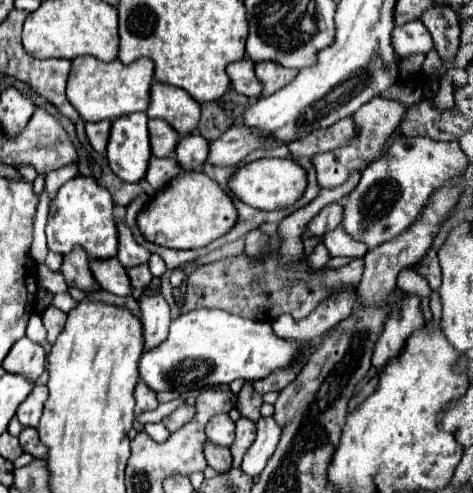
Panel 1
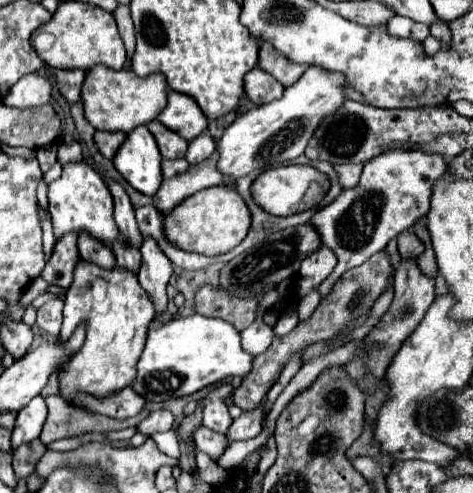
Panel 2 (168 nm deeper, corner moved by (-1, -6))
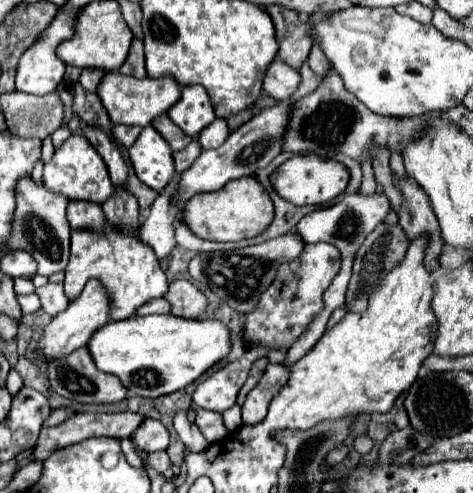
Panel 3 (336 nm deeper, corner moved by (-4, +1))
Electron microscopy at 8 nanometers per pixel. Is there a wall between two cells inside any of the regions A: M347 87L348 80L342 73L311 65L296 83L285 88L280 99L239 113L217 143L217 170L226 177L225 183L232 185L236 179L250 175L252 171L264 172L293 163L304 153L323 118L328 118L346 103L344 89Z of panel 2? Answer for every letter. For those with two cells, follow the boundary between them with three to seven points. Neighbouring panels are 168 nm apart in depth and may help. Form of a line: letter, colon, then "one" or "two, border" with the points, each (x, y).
A: one

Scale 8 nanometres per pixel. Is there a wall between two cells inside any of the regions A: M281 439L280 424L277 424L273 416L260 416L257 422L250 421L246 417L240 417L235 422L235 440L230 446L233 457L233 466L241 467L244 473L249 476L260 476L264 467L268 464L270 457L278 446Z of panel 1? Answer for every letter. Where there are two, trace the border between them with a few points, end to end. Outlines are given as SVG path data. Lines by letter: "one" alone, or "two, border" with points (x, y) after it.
A: two, border (256, 422), (255, 438), (246, 449), (241, 459), (241, 466)

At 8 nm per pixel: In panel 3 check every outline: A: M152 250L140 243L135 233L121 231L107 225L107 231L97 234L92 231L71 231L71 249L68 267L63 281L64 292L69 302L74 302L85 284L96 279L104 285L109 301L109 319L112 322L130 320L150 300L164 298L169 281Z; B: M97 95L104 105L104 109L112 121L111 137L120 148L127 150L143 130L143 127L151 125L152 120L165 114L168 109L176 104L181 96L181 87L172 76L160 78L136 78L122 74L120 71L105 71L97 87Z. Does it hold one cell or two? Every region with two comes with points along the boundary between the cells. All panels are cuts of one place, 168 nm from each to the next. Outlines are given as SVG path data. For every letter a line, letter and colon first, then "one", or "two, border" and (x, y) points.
A: one
B: two, border (113, 125), (126, 124), (142, 127)

